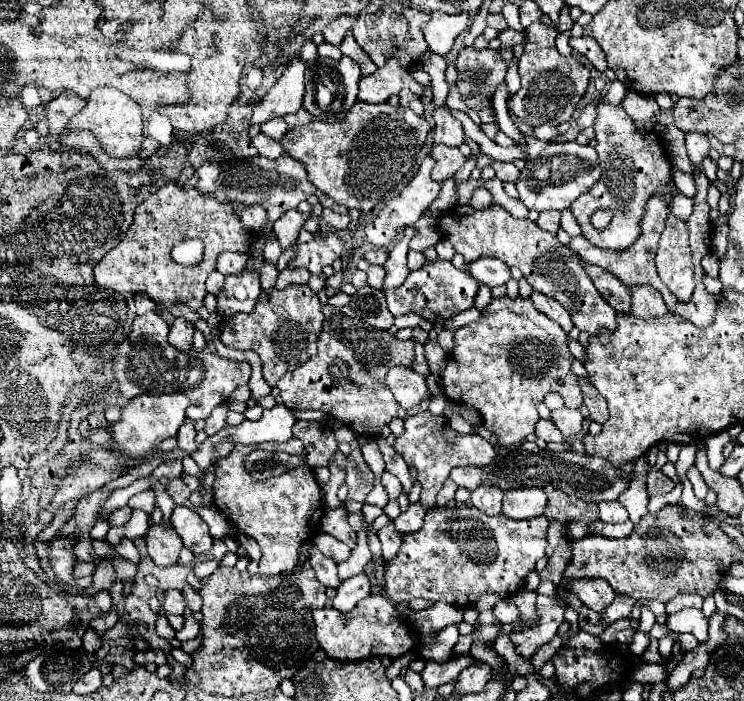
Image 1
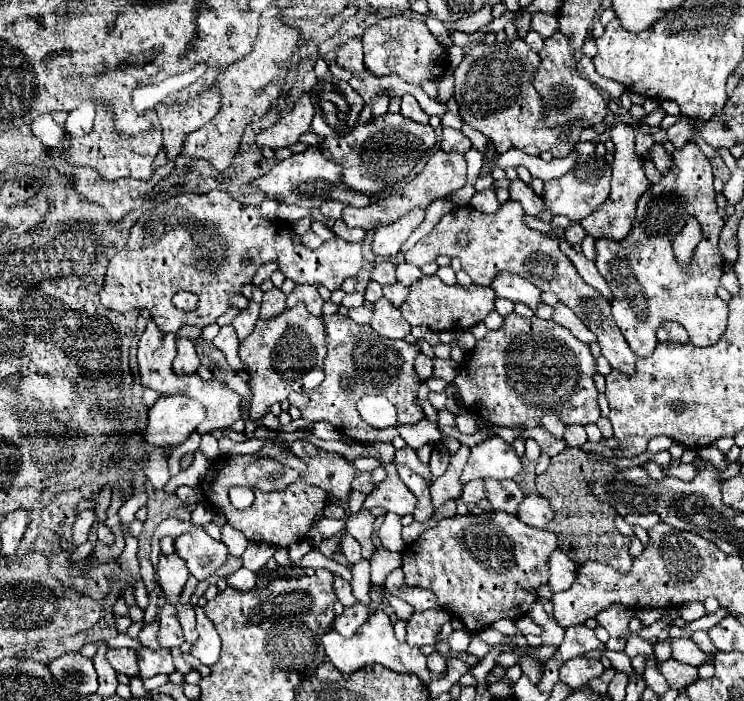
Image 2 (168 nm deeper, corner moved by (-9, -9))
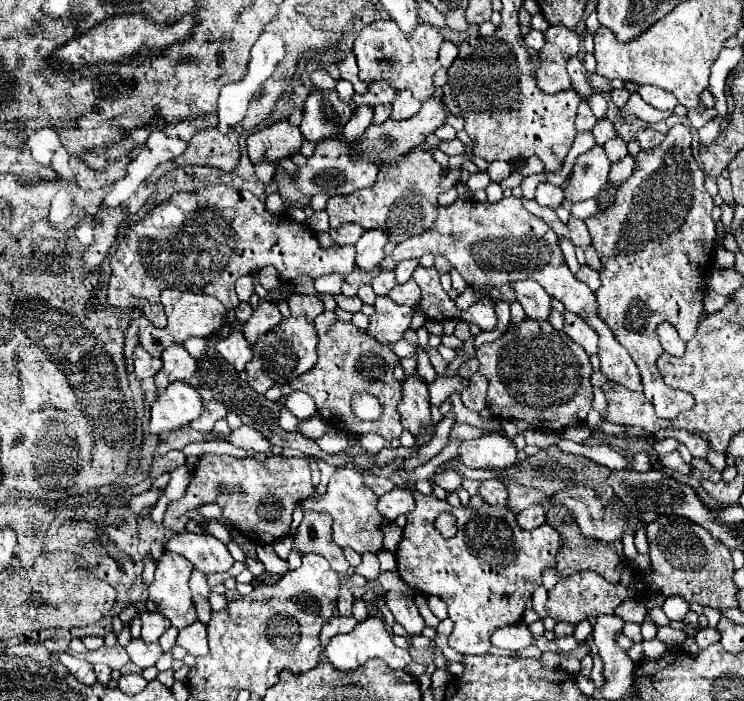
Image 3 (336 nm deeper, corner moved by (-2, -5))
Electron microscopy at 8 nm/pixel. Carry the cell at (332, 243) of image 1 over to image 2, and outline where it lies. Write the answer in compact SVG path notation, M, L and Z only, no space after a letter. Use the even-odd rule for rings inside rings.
M215 189L203 195L183 193L167 199L165 203L153 205L141 213L141 217L131 229L131 237L125 249L109 261L105 287L101 289L99 297L105 307L119 313L147 309L157 327L165 333L175 333L183 323L195 323L197 327L205 327L209 323L215 323L215 319L231 307L231 299L241 293L241 287L245 283L251 283L257 269L267 261L275 261L279 269L285 273L285 277L291 277L295 283L321 283L329 291L335 291L341 287L345 279L355 277L359 273L361 245L343 243L343 239L333 237L313 251L301 243L301 237L293 231L293 227L287 221L283 223L281 219L277 219L273 223L261 215L259 207L241 205L225 191ZM181 289L199 295L199 307L195 309L195 315L183 315L183 311L173 307L171 295L175 295L175 291Z

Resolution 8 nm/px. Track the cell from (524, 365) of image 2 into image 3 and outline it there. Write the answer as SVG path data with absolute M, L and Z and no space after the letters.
M524 319L518 325L510 325L508 331L494 343L484 343L476 357L480 361L478 373L488 379L486 407L498 419L524 419L534 429L550 429L558 431L570 425L582 425L586 421L588 411L592 409L592 383L590 373L592 365L588 353L574 343L564 331L554 329L548 321Z

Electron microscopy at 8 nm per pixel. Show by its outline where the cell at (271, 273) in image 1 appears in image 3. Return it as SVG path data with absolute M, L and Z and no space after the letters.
M262 299L260 305L254 309L254 315L244 323L244 337L248 339L250 345L254 345L254 341L270 331L272 327L276 327L278 323L282 321L282 315L280 315L280 309L276 303L272 301L266 301Z

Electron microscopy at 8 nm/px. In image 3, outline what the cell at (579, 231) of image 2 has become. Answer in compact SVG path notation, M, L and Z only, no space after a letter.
M570 217L568 229L570 229L570 241L572 241L576 247L582 247L582 249L584 249L584 247L588 247L588 245L592 243L590 233L588 233L588 229L586 229L586 223L584 223L582 219Z

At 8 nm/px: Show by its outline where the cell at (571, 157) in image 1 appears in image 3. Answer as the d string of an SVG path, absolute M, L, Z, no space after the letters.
M600 145L582 153L570 173L570 181L564 187L564 199L570 203L596 197L608 181L610 161Z

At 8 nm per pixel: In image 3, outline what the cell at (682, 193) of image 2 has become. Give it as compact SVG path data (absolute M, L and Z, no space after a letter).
M682 125L672 127L662 145L654 147L652 151L640 151L636 155L638 167L634 175L620 185L616 203L608 211L586 219L586 227L592 235L592 245L596 247L602 261L602 267L598 271L602 287L596 291L598 315L612 329L614 337L628 349L630 357L638 365L644 395L654 405L656 415L660 415L662 419L674 419L678 413L690 409L694 405L694 397L686 391L676 391L664 385L656 369L656 359L660 357L660 351L664 351L658 343L656 327L662 321L672 323L686 343L696 335L696 327L704 313L702 299L708 289L706 277L710 273L710 265L716 251L716 229L710 215L714 203L710 193L704 189L706 175L694 161L690 145L690 129Z

